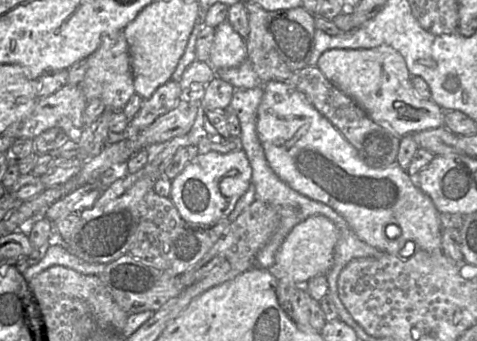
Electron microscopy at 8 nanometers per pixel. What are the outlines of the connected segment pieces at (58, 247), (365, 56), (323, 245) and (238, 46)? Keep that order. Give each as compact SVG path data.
M53 229L42 259L38 264L29 267L23 273L27 286L29 281L31 281L36 275L52 266L63 266L83 275L98 276L105 269L106 264L88 263L74 256L67 250L64 241Z
M388 45L369 49L326 50L319 57L316 67L328 81L351 97L374 122L390 128L399 137L444 126L445 111L431 99L422 99L417 95L404 58Z
M313 215L298 223L285 238L275 256L271 272L286 273L297 285L304 285L314 276L326 275L334 260L339 238L336 225L323 215Z
M226 20L215 28L209 63L214 70L233 68L247 59L245 40Z

